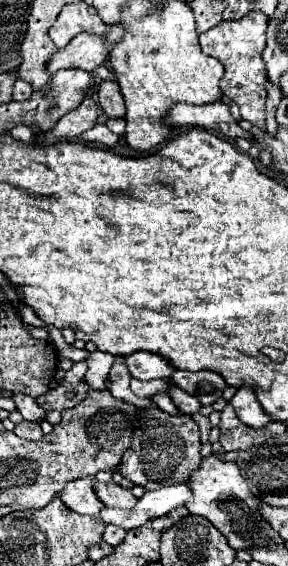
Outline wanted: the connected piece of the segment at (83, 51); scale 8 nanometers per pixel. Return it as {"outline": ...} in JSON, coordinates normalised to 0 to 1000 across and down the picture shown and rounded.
{"outline":[[[389,44],[375,55],[375,69],[354,62],[264,62],[222,87],[201,87],[160,115],[160,125],[181,133],[208,122],[285,122],[319,125],[368,108],[382,83],[417,69],[431,51],[417,44]]]}

